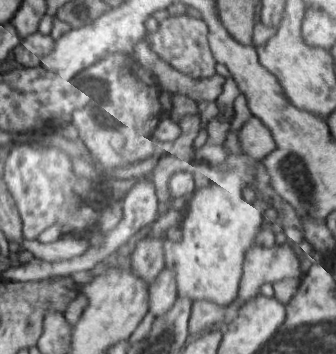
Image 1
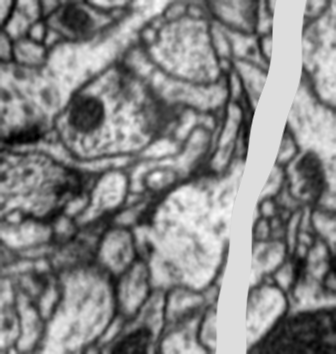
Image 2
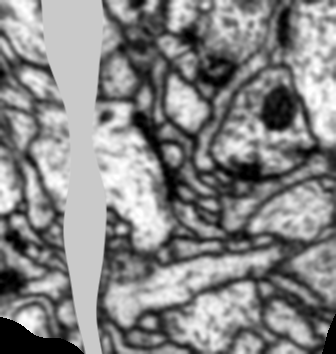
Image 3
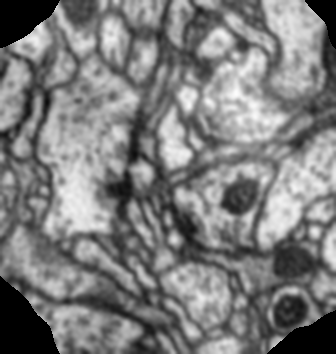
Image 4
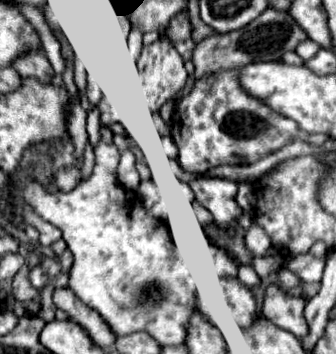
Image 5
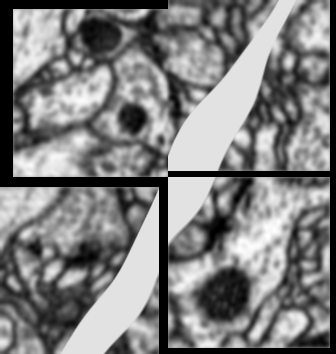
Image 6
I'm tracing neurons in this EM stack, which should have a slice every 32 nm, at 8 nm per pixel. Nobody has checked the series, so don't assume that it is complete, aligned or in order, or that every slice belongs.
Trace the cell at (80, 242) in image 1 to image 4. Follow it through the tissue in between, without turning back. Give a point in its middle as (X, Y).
(216, 41)

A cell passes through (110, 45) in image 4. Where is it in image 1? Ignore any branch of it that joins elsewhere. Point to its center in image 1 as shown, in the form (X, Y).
(163, 293)

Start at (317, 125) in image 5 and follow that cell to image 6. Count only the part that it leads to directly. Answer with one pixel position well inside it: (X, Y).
(56, 103)

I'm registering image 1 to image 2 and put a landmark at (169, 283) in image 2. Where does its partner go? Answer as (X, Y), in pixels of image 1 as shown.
(193, 296)

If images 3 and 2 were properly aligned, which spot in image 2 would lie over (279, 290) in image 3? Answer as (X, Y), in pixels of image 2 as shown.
(260, 13)

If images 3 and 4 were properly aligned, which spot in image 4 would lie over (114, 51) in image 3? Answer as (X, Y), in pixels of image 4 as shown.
(153, 41)

